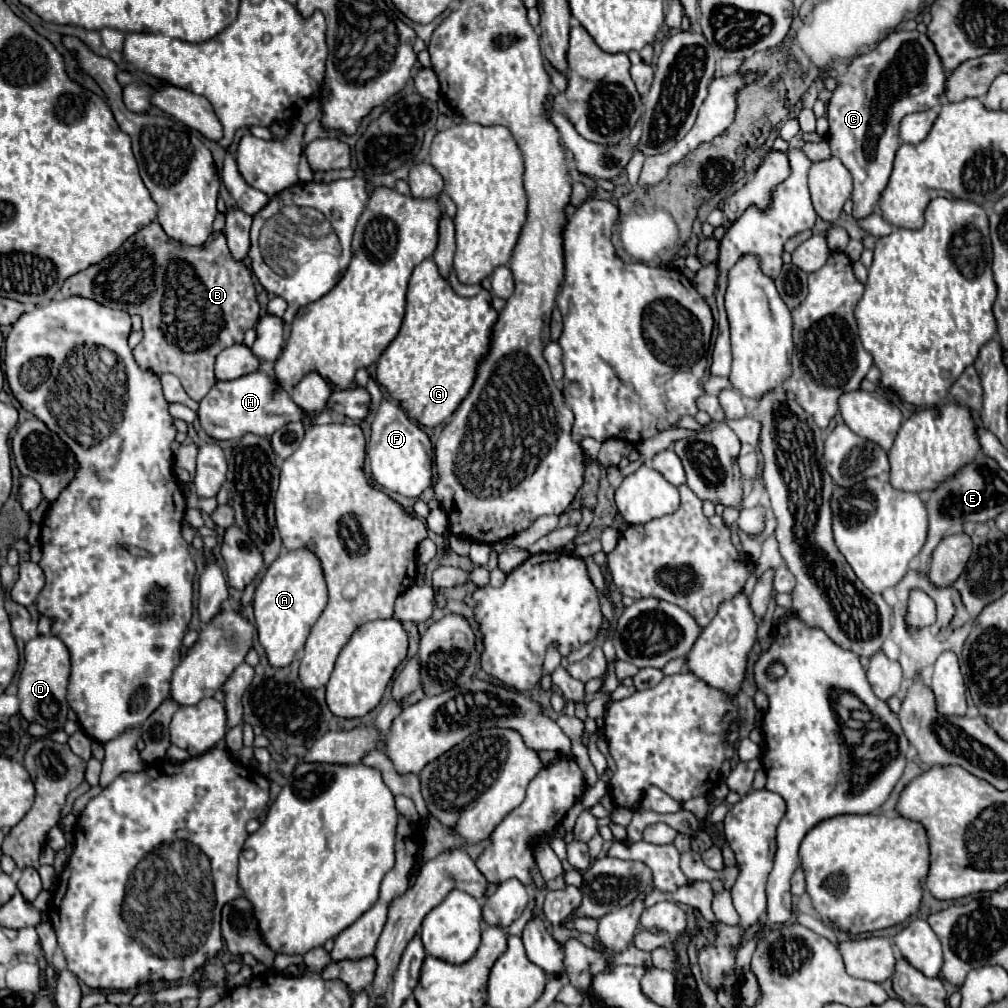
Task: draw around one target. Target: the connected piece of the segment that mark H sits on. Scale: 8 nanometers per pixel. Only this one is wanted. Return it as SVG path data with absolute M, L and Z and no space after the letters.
M255 372L255 374L247 374L243 378L237 380L229 380L229 382L217 382L207 396L199 402L199 422L201 426L207 430L207 424L231 430L231 432L219 432L219 440L225 438L239 438L245 432L251 434L259 434L259 436L271 436L275 430L279 430L281 426L285 426L287 422L299 422L303 418L303 412L299 410L299 406L295 406L295 402L291 402L291 396L277 388L277 384L263 372Z

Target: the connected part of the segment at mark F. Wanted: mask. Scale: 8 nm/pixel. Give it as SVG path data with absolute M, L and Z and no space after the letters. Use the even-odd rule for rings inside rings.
M383 400L371 422L371 438L367 442L367 458L373 480L385 490L405 498L417 500L419 494L431 484L433 448L429 436L415 426L407 414L391 400Z

